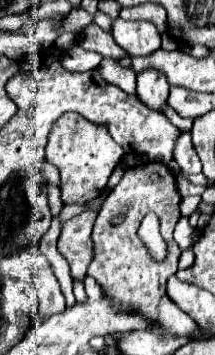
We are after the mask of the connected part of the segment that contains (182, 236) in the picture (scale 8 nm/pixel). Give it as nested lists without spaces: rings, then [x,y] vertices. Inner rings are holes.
[[[181,217],[181,219],[179,219],[179,223],[177,223],[177,227],[175,227],[175,241],[179,243],[181,249],[191,247],[191,237],[193,237],[195,231],[197,231],[197,229],[193,229],[193,227],[189,225],[187,217]]]

